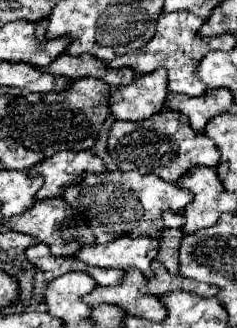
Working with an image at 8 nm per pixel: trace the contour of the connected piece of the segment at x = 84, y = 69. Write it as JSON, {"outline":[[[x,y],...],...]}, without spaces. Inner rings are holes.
{"outline":[[[62,53],[62,55],[58,55],[58,59],[54,59],[54,63],[44,67],[44,71],[52,73],[52,75],[62,75],[68,79],[78,79],[78,77],[104,79],[108,73],[108,67],[106,67],[106,63],[102,63],[100,59],[90,57],[90,55],[70,57],[70,55]]]}

